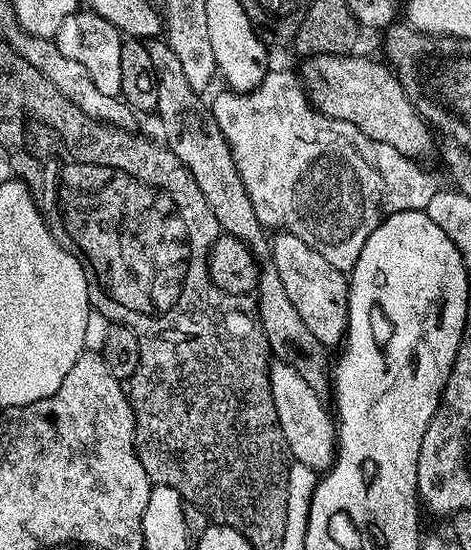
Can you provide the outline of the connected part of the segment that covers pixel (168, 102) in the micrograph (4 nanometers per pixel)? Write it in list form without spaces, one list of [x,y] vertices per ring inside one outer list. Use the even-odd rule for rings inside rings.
[[[152,40],[147,43],[150,52],[150,61],[154,64],[154,80],[158,84],[158,104],[156,105],[155,117],[160,117],[160,126],[164,129],[163,141],[168,149],[182,160],[182,164],[194,176],[198,188],[202,188],[202,196],[206,196],[206,204],[214,212],[223,233],[234,236],[242,240],[251,248],[257,259],[264,260],[270,254],[270,242],[264,234],[266,227],[260,223],[258,216],[254,212],[254,204],[250,204],[250,196],[246,196],[246,184],[242,184],[242,176],[238,176],[238,168],[234,164],[234,156],[230,152],[230,146],[222,136],[222,128],[218,128],[218,120],[214,120],[211,109],[203,102],[201,95],[186,80],[182,64],[178,60],[178,55],[174,53],[174,48],[166,40]]]

